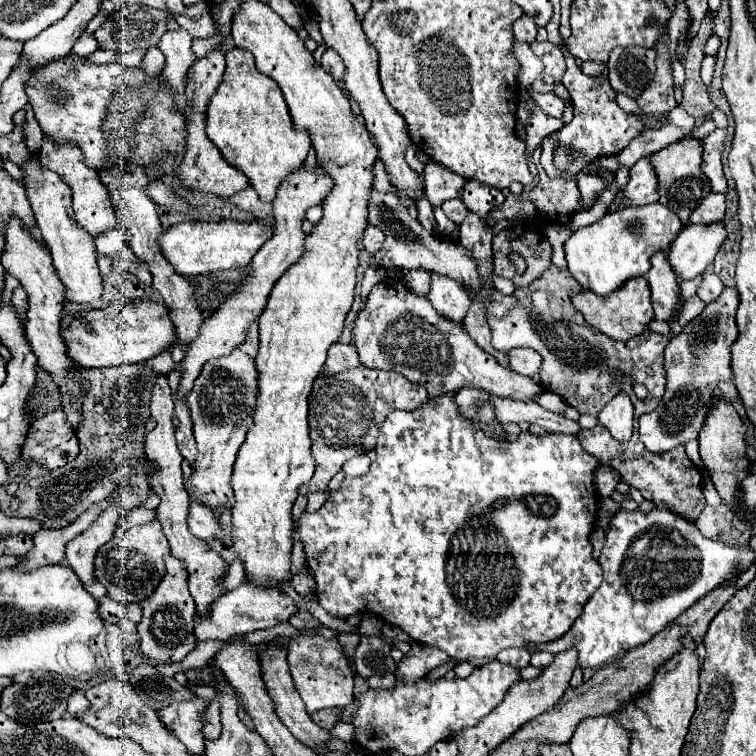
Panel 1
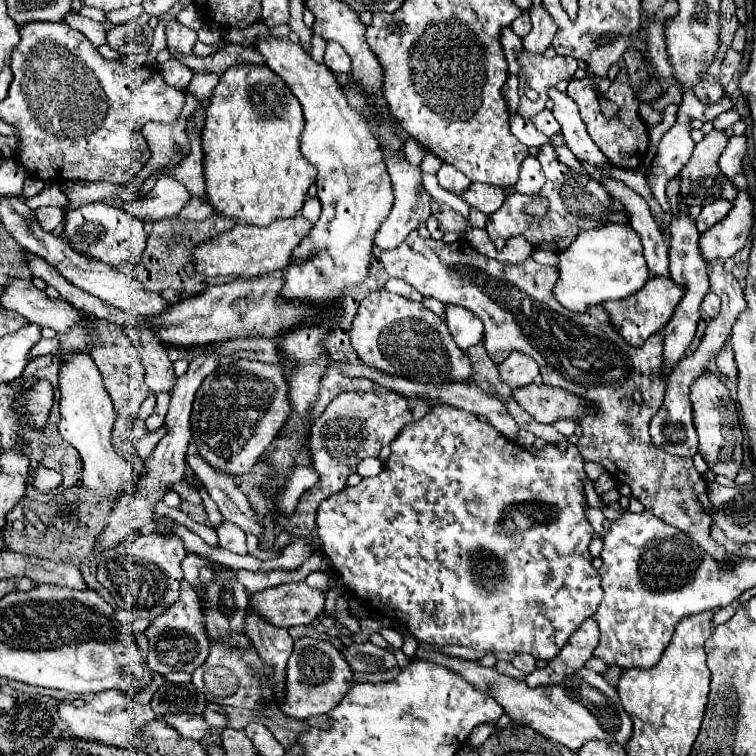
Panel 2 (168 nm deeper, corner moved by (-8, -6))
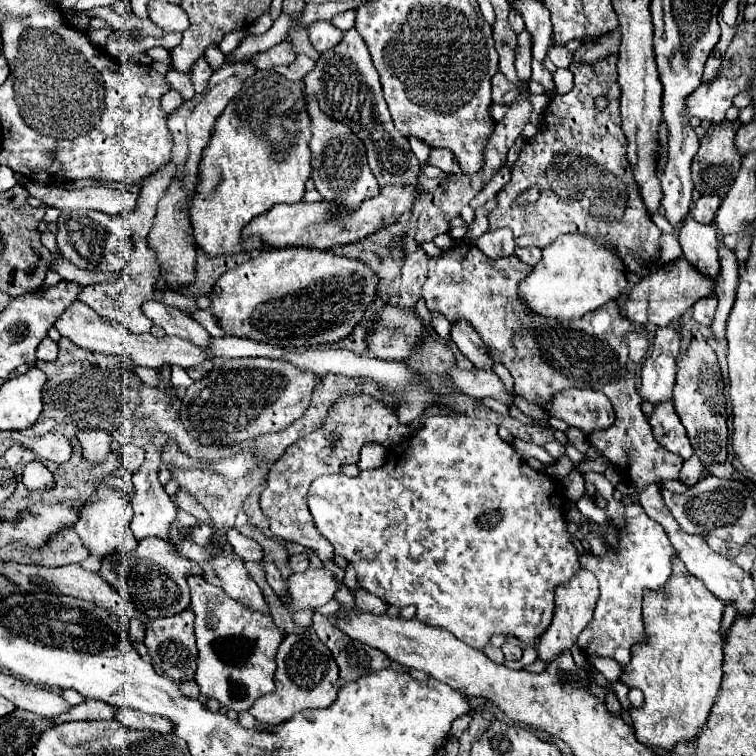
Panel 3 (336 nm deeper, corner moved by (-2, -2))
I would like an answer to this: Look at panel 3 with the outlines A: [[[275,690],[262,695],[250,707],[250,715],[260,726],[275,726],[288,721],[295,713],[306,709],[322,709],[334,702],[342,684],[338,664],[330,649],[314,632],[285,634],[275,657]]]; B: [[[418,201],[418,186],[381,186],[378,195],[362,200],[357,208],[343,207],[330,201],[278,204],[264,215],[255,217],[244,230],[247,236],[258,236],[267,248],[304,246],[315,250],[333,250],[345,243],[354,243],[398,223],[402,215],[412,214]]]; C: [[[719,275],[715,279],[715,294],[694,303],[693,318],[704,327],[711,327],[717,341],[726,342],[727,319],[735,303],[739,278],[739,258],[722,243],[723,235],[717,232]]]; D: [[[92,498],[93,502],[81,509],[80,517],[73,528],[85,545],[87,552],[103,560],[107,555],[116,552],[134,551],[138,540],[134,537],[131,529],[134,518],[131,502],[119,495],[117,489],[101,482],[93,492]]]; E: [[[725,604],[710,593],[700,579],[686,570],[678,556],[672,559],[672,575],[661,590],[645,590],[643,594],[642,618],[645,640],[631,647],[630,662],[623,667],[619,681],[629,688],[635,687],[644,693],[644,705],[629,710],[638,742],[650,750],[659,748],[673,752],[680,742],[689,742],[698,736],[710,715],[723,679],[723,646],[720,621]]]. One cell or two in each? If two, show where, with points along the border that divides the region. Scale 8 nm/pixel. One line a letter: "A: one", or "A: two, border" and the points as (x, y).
A: one
B: one
C: two, border (714, 295), (716, 307), (711, 326)
D: one
E: one

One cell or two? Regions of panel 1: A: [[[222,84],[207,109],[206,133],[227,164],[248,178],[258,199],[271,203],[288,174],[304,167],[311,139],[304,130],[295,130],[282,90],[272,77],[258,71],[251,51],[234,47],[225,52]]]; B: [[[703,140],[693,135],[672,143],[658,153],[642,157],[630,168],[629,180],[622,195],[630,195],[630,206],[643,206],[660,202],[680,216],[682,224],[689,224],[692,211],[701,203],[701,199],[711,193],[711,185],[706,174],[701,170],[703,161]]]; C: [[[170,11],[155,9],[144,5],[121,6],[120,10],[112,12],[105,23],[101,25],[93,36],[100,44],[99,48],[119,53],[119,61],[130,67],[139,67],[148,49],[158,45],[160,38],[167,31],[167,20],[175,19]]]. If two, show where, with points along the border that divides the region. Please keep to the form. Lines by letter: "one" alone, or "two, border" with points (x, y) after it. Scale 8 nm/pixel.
A: one
B: two, border (650, 156), (649, 160), (657, 179), (659, 201)
C: two, border (146, 50), (134, 49), (119, 54)

